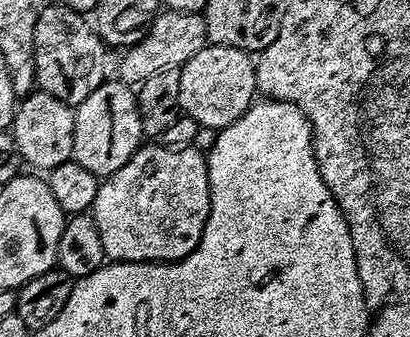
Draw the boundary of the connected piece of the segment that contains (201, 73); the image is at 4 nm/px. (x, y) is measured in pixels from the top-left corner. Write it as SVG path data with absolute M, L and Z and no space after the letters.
M208 44L197 52L180 69L181 96L179 97L179 108L182 113L197 120L200 127L211 129L211 132L223 130L229 124L233 124L250 108L251 103L256 101L257 87L255 84L255 63L252 55L245 50L238 50L232 46L216 46Z

